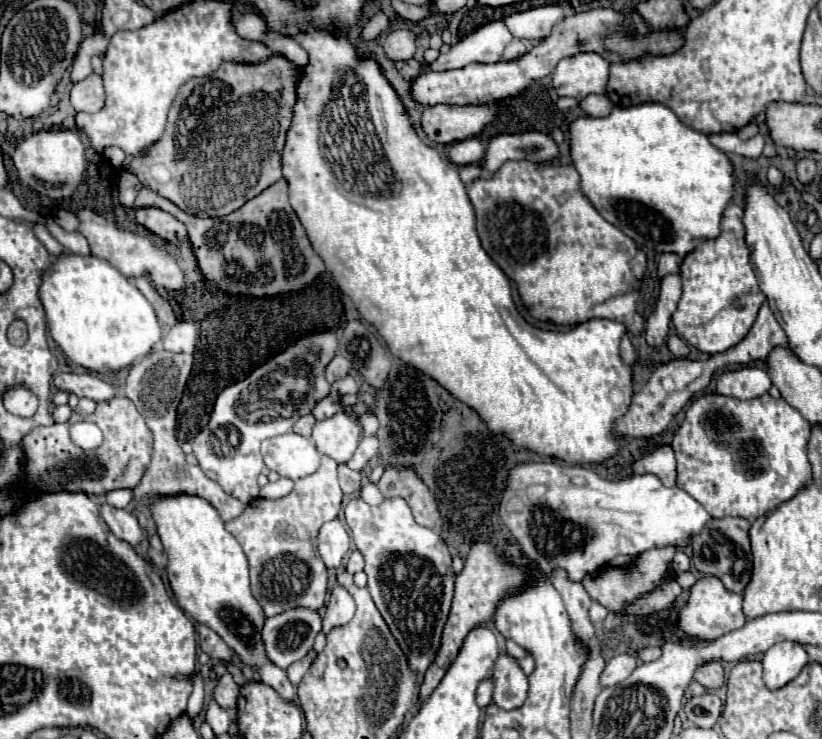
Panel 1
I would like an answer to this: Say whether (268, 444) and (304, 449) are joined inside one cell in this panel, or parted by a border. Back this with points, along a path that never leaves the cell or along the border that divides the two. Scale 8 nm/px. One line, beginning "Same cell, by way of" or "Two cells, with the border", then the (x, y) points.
Same cell, by way of (288, 457)

